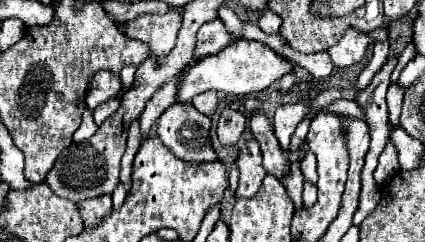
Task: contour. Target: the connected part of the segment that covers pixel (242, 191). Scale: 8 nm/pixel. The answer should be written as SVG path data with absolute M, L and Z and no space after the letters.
M249 139L245 143L245 147L239 151L237 165L239 165L241 175L239 175L239 185L237 185L235 195L237 197L253 197L259 191L263 177L267 175L261 165L261 149L255 139Z

